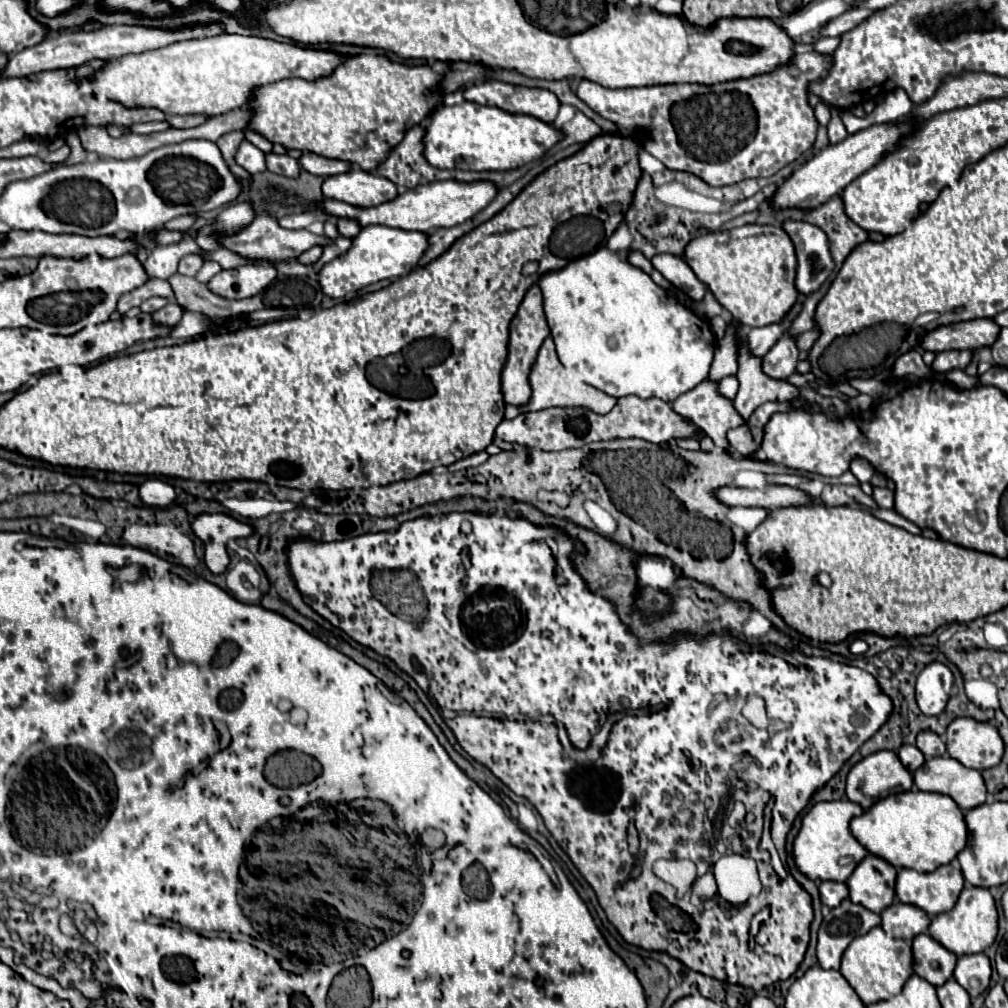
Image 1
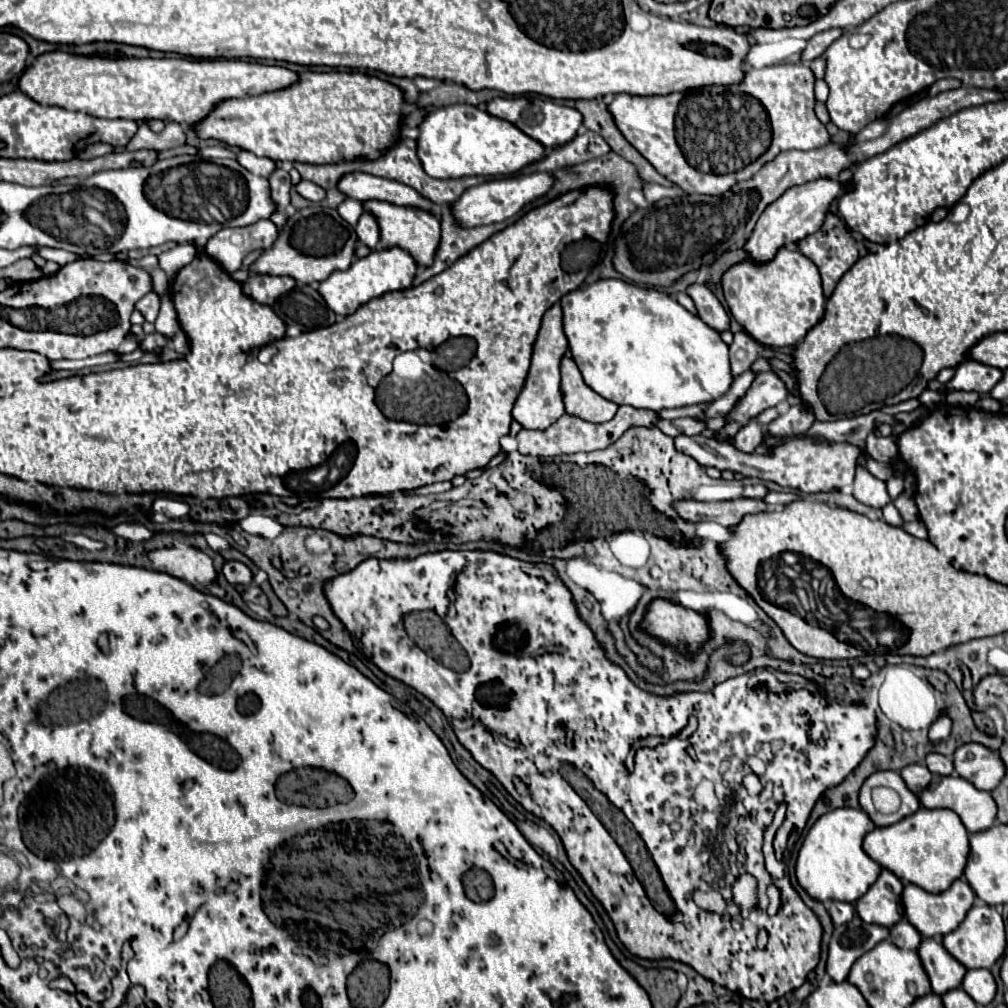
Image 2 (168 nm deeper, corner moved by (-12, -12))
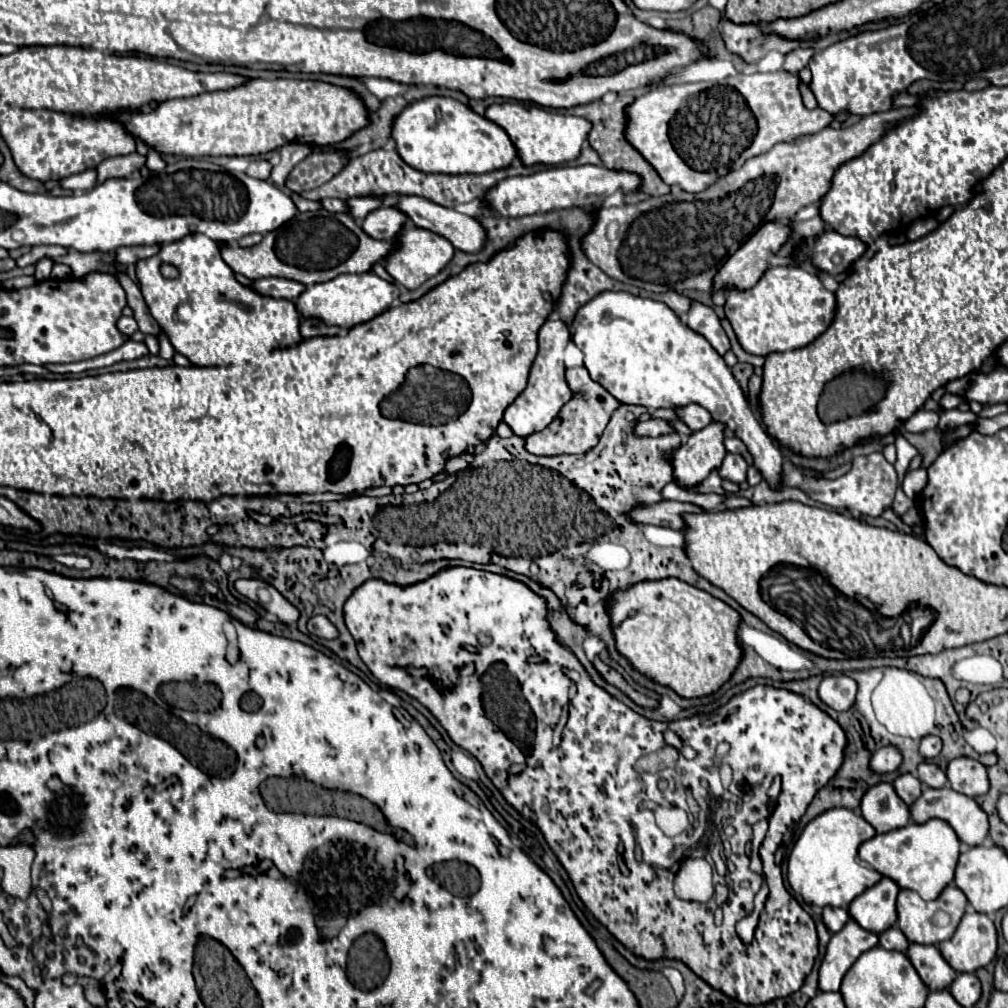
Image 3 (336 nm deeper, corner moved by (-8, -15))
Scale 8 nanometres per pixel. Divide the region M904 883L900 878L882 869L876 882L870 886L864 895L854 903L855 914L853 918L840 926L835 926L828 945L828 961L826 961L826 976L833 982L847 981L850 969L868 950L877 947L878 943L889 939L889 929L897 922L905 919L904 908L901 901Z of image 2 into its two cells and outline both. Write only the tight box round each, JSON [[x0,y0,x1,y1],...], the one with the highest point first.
[[854,869,905,929],[826,913,889,982]]

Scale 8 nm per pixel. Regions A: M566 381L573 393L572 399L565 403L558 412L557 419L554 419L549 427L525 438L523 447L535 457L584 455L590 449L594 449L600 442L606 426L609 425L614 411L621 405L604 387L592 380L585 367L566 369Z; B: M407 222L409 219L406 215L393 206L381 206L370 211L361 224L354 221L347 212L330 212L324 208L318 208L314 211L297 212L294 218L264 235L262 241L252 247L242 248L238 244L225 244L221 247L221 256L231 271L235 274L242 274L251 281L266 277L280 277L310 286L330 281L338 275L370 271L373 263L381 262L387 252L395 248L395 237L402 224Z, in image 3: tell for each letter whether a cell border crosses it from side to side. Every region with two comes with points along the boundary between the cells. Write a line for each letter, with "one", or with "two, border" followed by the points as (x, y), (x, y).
A: one
B: two, border (361, 224), (361, 228), (372, 238), (377, 240), (394, 240)

